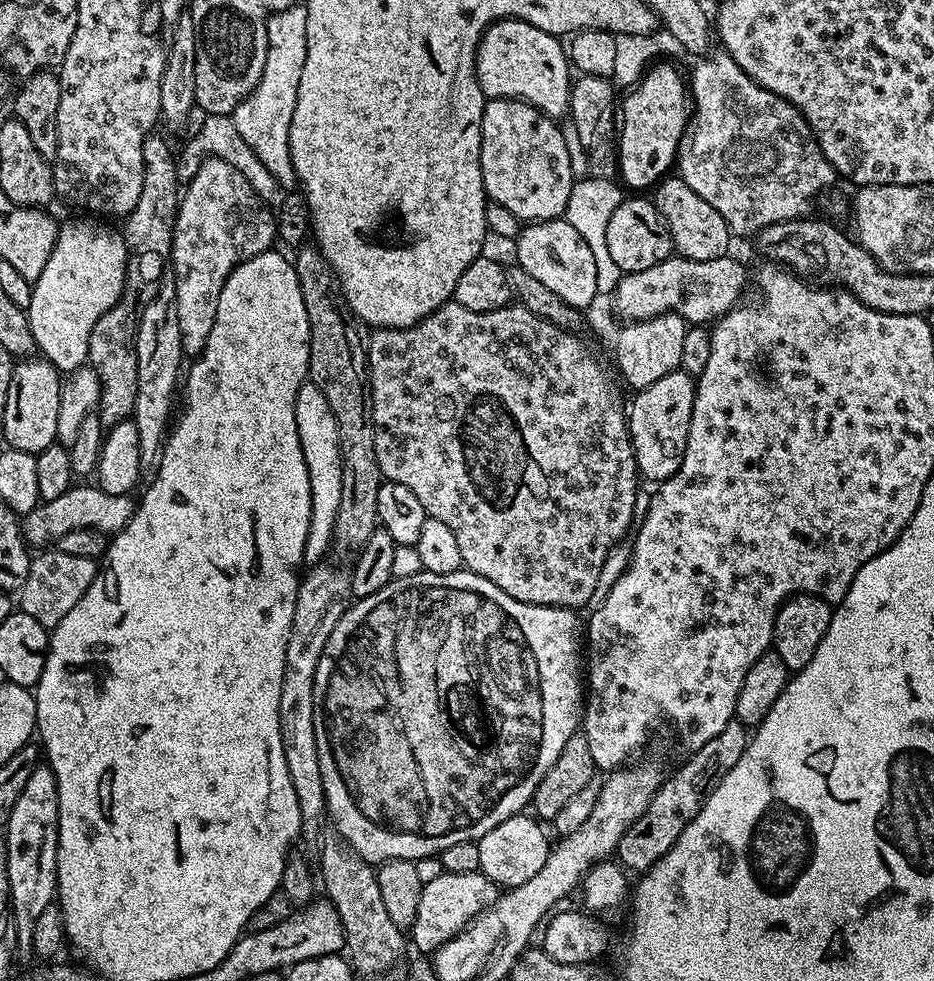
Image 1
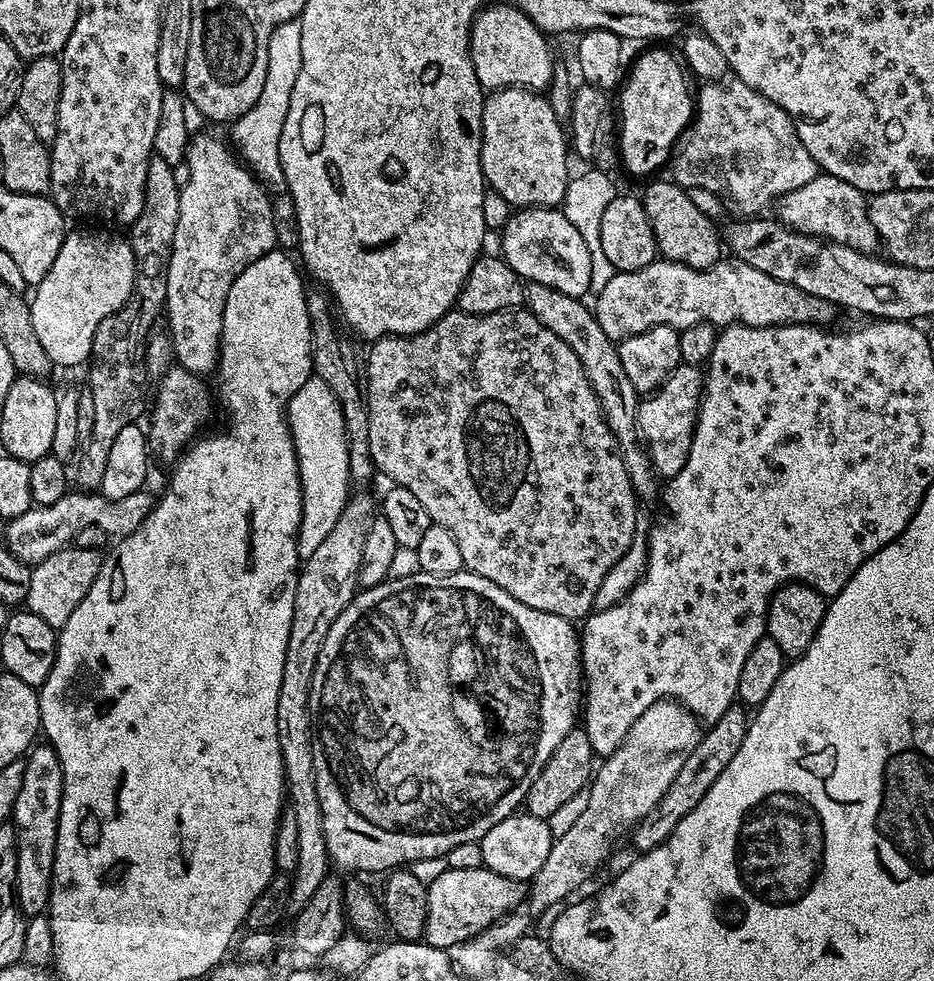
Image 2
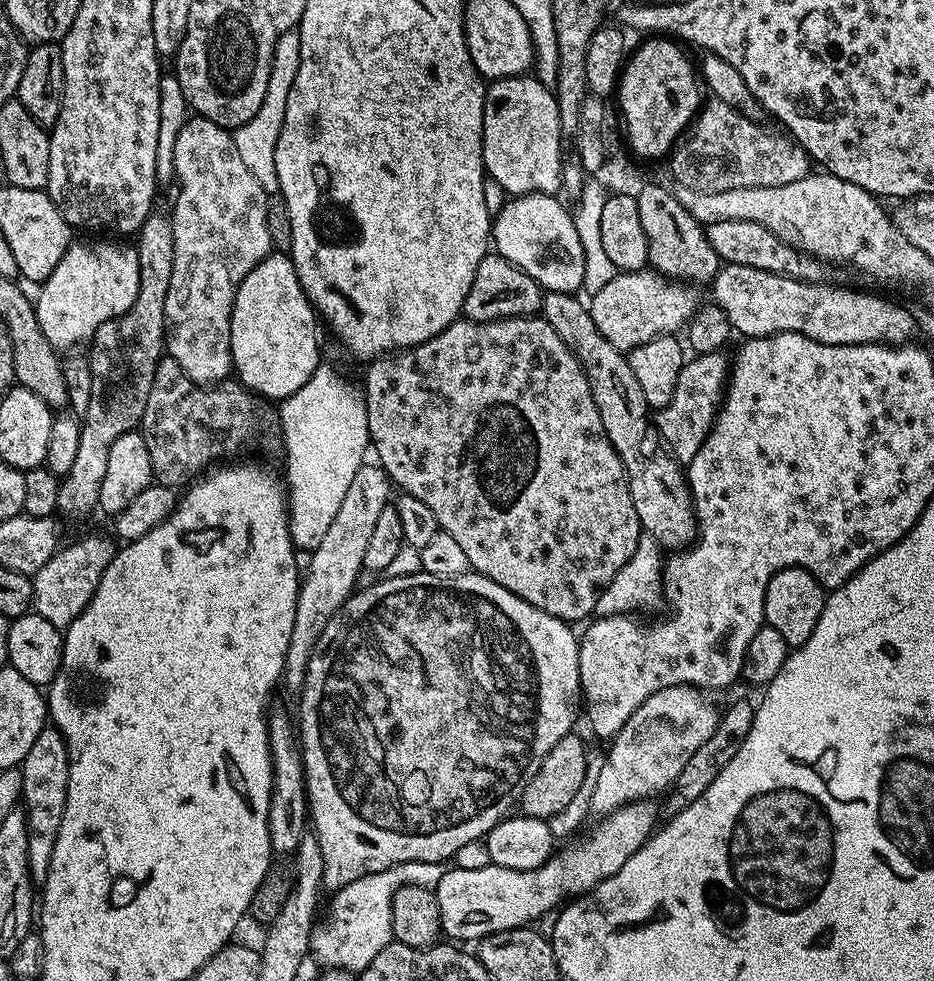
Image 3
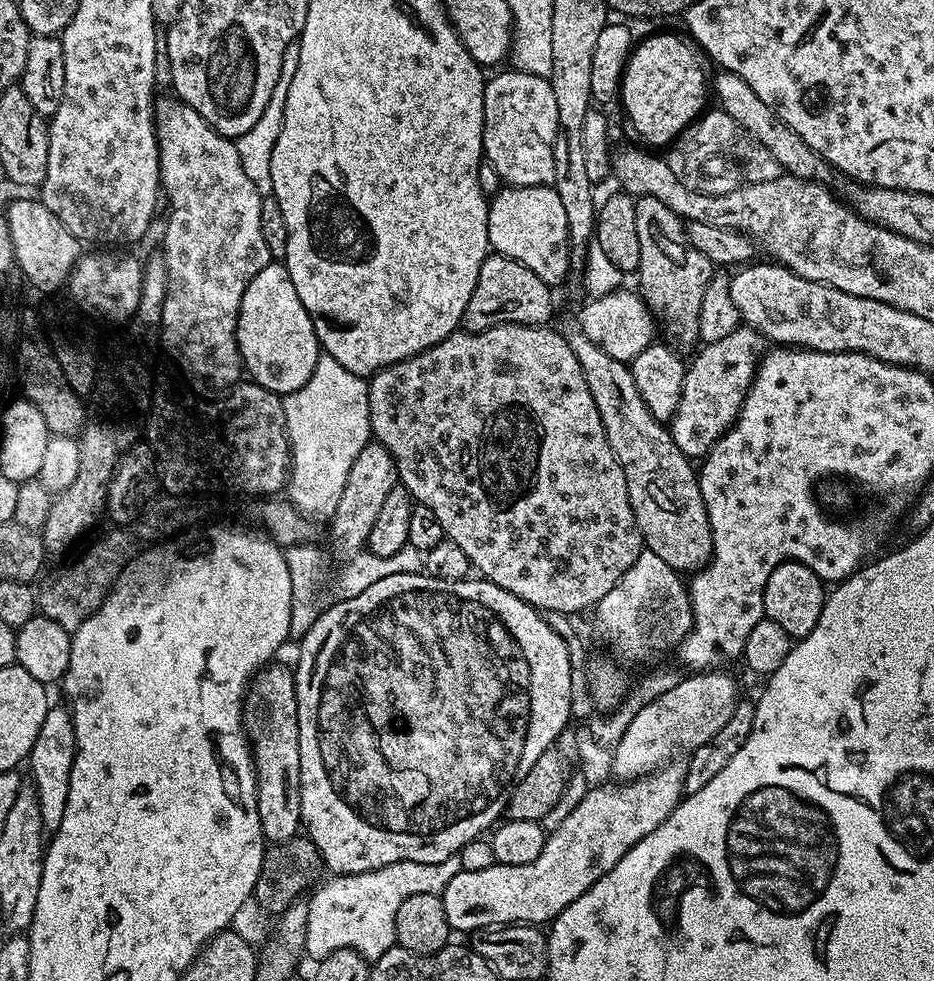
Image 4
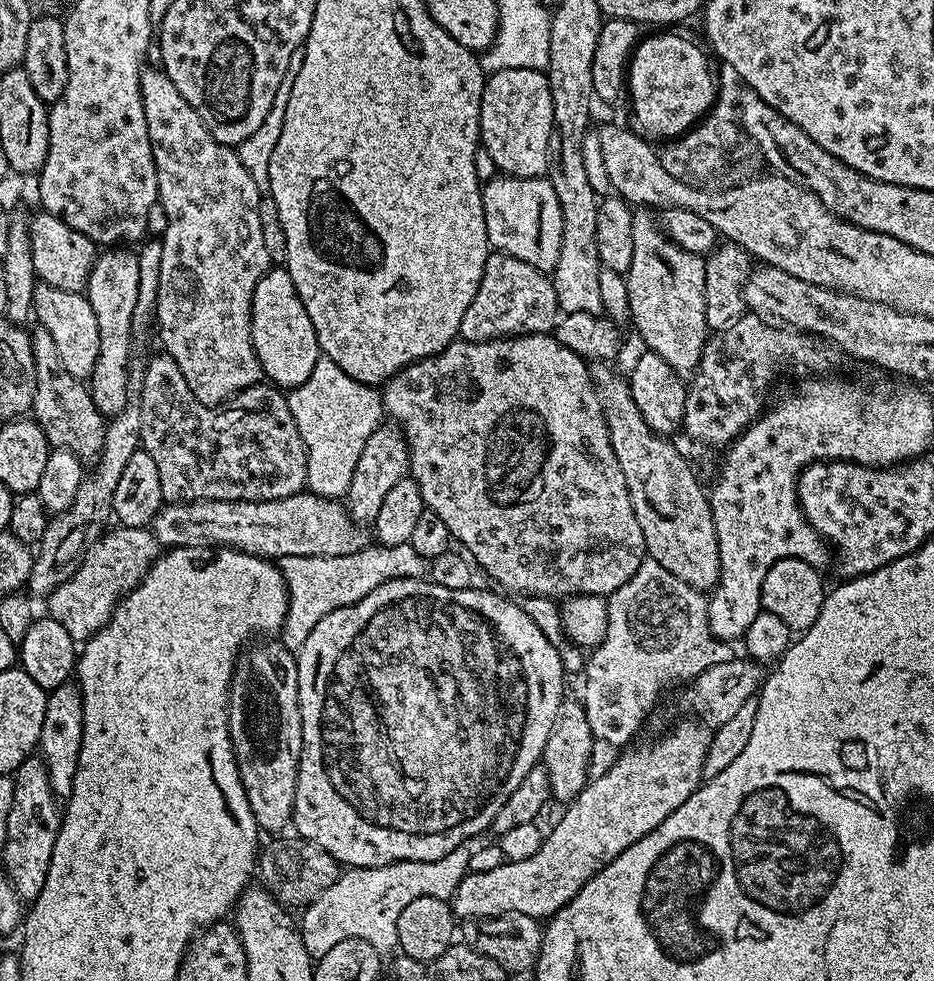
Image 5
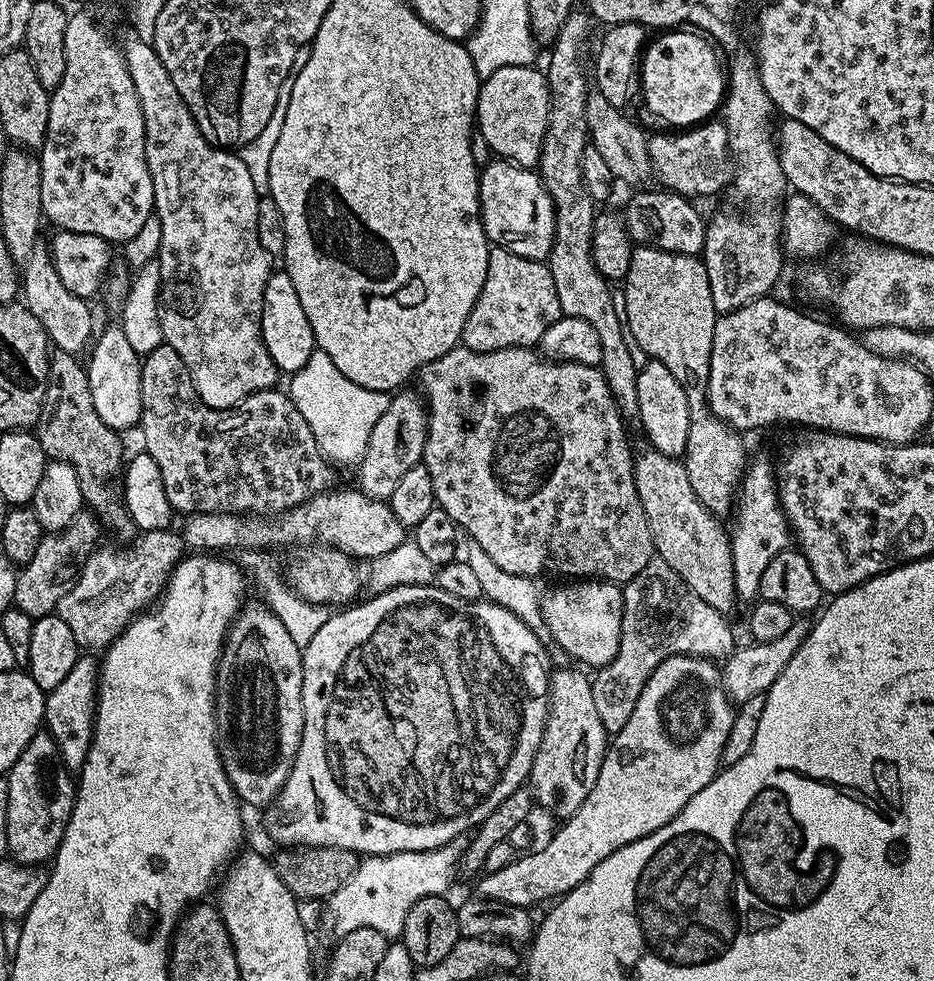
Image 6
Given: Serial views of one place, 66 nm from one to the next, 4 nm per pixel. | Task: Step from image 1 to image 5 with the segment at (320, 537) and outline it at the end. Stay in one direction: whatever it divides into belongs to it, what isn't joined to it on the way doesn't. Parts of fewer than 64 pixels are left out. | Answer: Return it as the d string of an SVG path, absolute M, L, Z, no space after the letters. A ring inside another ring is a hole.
M321 358L314 370L310 370L310 378L291 389L287 398L290 414L294 414L294 422L308 451L307 491L328 500L347 497L354 466L358 466L358 454L362 454L366 438L381 427L383 420L380 419L386 416L381 389L350 378L342 366Z

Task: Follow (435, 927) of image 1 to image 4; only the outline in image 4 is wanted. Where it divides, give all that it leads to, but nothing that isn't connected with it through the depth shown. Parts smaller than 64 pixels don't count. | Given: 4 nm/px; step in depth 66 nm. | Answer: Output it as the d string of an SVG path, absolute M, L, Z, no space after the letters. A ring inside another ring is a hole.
M673 762L665 764L663 768L657 768L655 772L649 772L647 776L639 776L637 780L623 782L604 782L601 788L592 788L568 813L564 821L553 832L549 831L542 846L542 852L538 858L525 865L506 865L494 863L486 866L486 870L474 870L473 872L460 871L446 886L442 899L445 906L446 921L453 933L465 932L471 934L480 928L503 926L505 924L530 924L544 926L555 920L570 902L582 898L598 878L602 878L650 830L658 830L666 818L679 806L686 793L684 790L684 778L686 768L683 763Z

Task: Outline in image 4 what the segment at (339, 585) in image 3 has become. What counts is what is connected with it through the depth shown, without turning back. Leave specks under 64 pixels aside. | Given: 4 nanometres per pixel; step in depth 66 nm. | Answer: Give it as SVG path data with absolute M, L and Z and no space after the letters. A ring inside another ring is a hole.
M369 442L354 458L354 466L350 466L350 474L346 478L346 486L342 490L342 498L338 498L338 510L332 516L332 544L340 558L355 556L367 545L370 530L374 530L374 522L386 494L398 487L396 463L394 458L381 444Z

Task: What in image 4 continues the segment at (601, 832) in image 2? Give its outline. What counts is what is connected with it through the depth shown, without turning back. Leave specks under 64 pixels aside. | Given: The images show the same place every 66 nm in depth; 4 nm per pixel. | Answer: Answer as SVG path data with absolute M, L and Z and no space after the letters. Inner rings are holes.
M700 670L680 678L672 690L654 698L635 714L626 734L611 749L612 776L620 782L637 780L639 776L647 776L673 763L679 752L691 754L726 726L730 714L734 714L737 699L736 680L724 670Z

